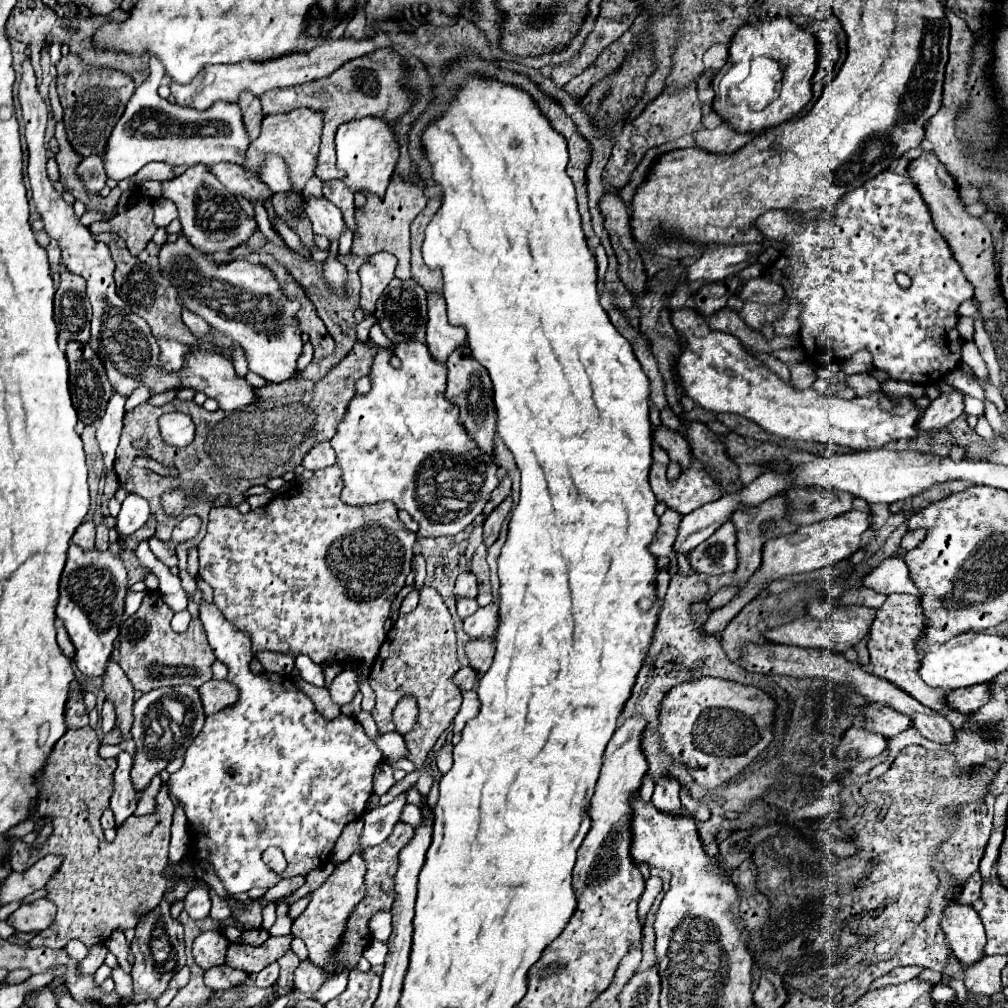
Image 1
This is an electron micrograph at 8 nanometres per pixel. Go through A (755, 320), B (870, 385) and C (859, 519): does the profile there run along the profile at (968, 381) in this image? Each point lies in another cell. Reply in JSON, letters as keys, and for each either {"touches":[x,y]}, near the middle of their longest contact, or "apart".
{"A":{"touches":[947,373]},"B":"apart","C":"apart"}

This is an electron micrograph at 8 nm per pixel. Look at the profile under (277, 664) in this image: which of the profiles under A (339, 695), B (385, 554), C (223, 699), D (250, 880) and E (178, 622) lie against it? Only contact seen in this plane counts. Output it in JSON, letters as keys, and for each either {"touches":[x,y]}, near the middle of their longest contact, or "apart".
{"A":"apart","B":{"touches":[276,651]},"C":"apart","D":{"touches":[277,673]},"E":"apart"}

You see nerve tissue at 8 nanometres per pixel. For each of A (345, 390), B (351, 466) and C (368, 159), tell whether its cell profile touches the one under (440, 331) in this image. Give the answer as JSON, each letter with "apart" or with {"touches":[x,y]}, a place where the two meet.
{"A":"apart","B":{"touches":[432,355]},"C":"apart"}

